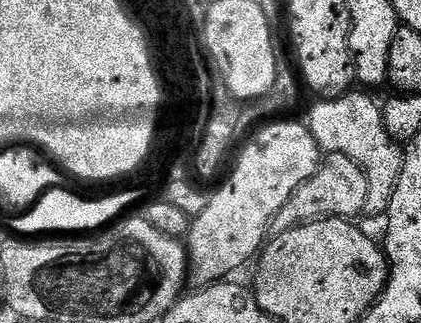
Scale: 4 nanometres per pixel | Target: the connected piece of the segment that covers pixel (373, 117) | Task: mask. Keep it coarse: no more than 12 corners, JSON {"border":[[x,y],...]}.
{"border":[[366,93],[315,100],[308,128],[323,154],[368,179],[365,216],[381,218],[404,149]]}

